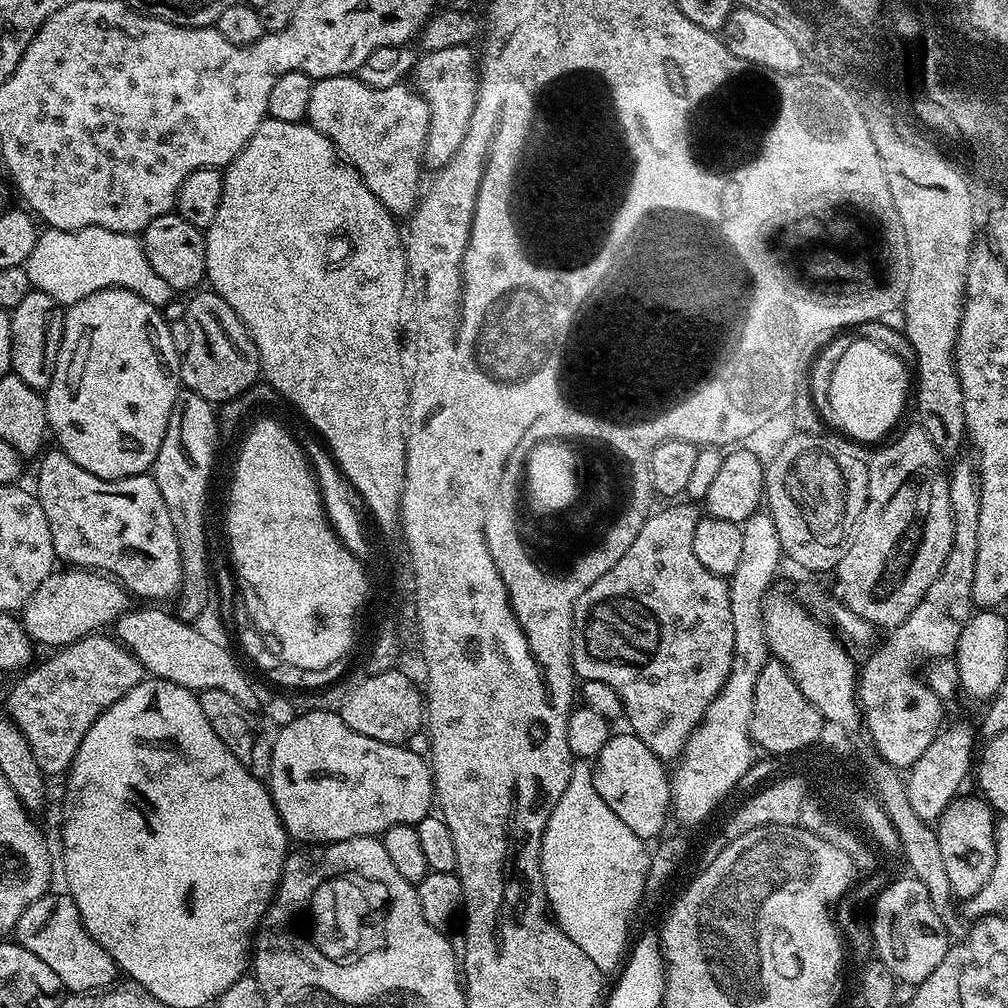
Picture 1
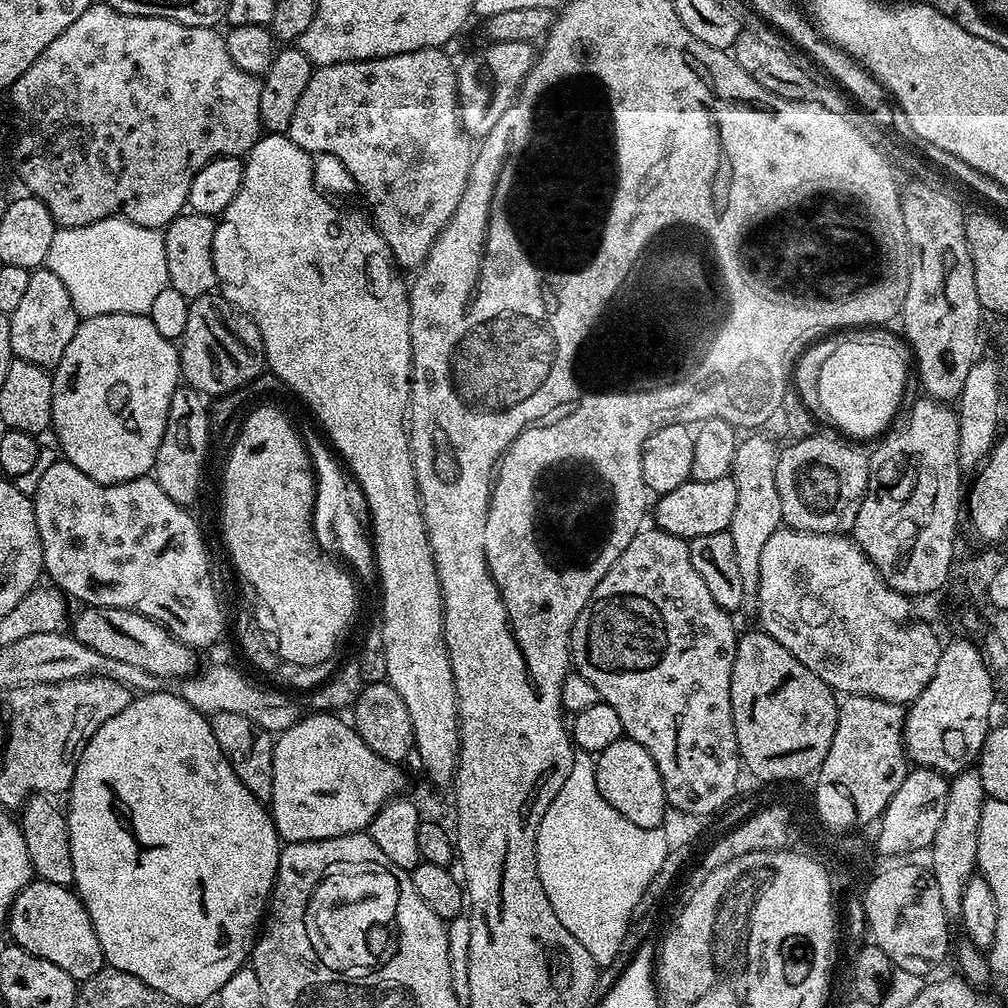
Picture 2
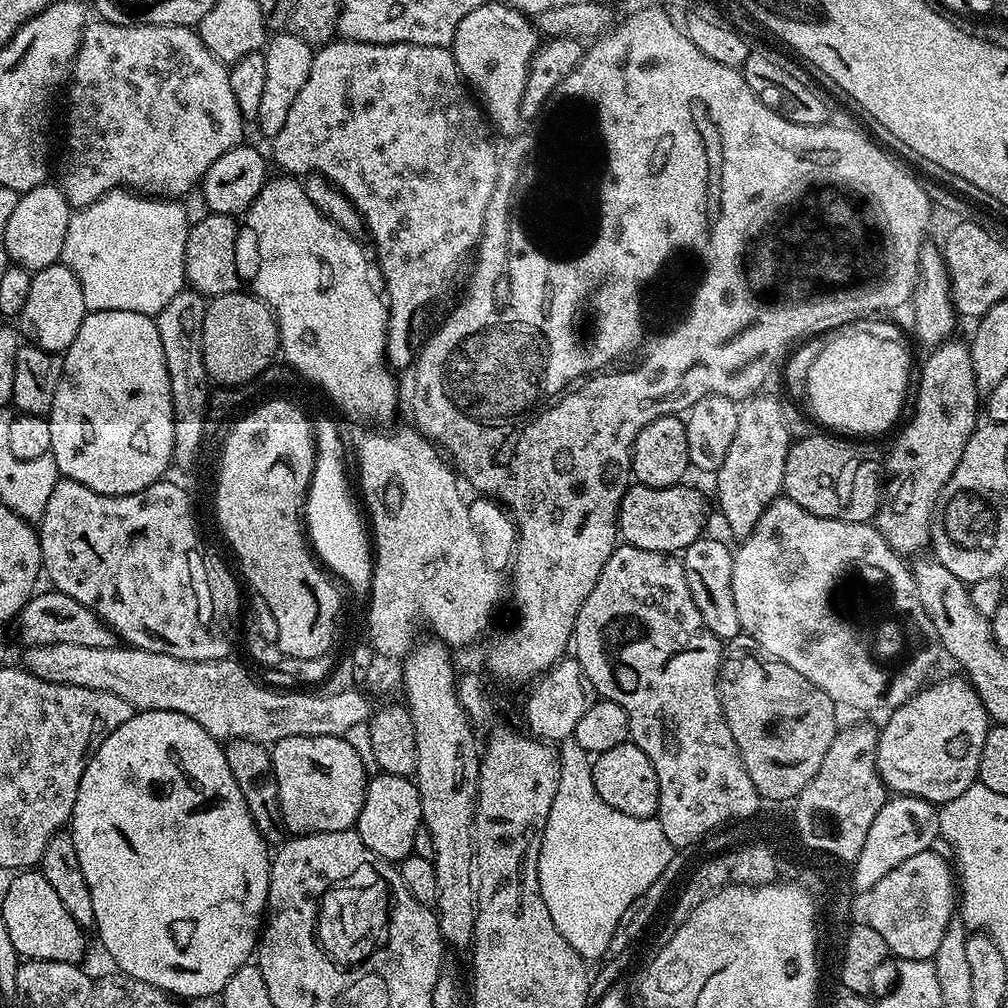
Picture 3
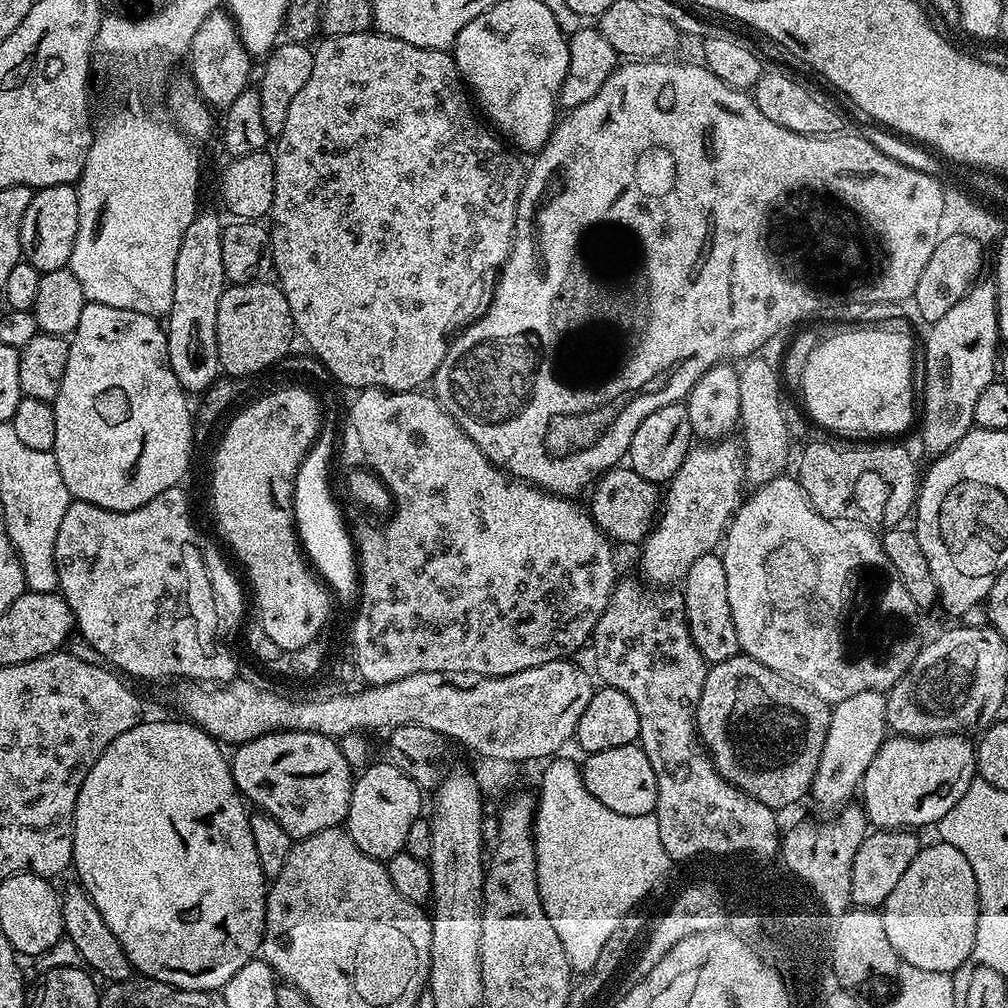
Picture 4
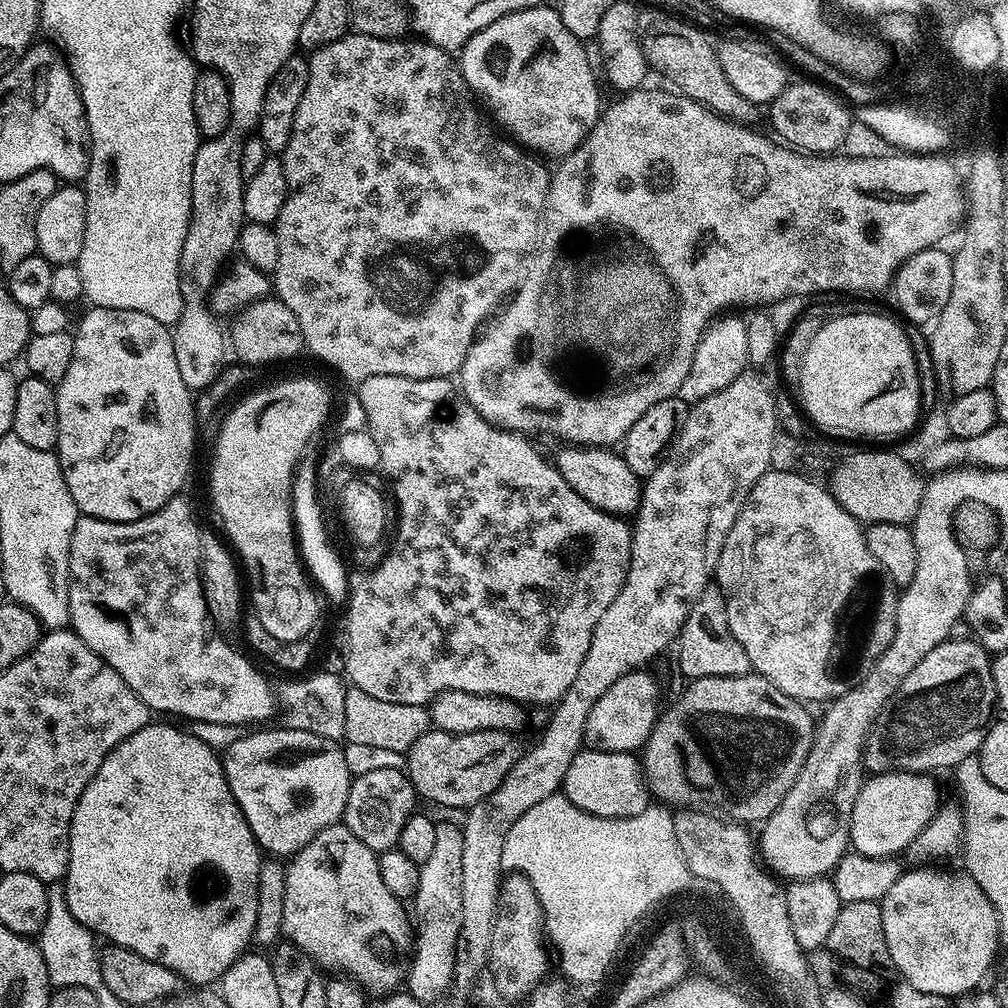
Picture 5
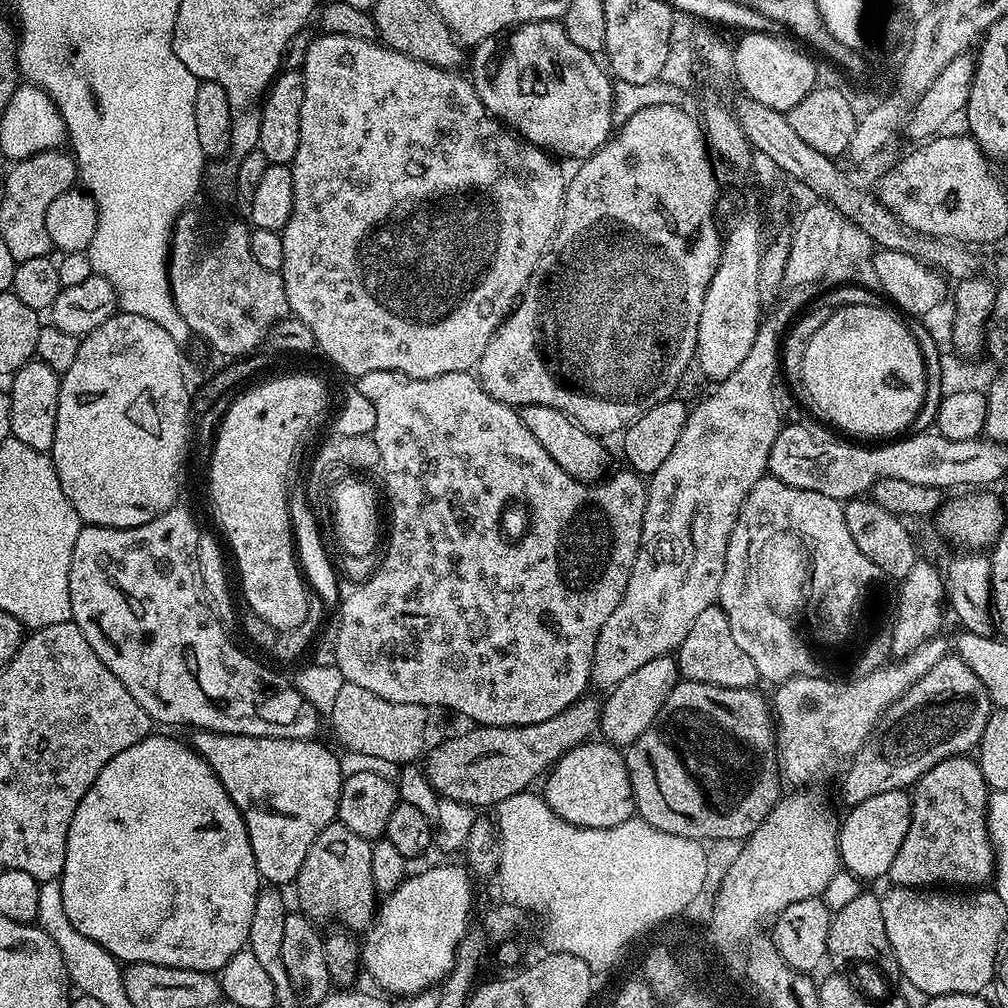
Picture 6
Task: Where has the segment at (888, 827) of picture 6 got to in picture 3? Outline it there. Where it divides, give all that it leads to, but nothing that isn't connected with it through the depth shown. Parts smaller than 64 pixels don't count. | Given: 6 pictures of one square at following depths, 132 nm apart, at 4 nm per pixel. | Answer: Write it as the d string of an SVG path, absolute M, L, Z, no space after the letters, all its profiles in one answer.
M957 676L940 680L937 684L929 683L921 688L901 708L891 709L887 717L889 720L885 722L884 728L882 724L879 729L876 738L876 765L889 793L897 796L917 796L937 806L943 806L958 798L962 790L977 783L982 742L986 742L990 721L972 685L967 679Z

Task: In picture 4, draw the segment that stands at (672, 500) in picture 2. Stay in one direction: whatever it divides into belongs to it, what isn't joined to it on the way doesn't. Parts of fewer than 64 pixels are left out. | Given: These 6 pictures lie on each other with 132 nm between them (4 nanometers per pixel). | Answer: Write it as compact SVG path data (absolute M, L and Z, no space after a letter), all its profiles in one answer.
M617 466L609 468L596 481L591 492L592 508L590 507L590 515L592 521L604 531L604 535L609 540L617 545L639 545L647 538L649 532L652 531L652 525L658 515L658 505L662 500L657 485L651 484L646 478L642 478L642 474L638 474L630 466Z

